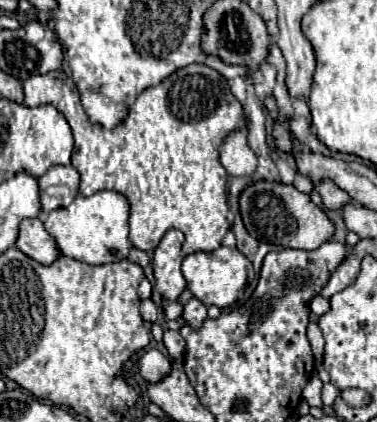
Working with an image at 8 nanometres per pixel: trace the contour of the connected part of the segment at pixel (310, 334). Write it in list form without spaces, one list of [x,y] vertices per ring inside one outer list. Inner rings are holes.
[[[309,323],[307,326],[307,338],[309,338],[309,342],[311,342],[311,348],[313,348],[315,360],[321,362],[321,358],[323,358],[323,344],[325,344],[325,342],[323,342],[323,336],[321,336],[321,332],[319,332],[317,323]]]

